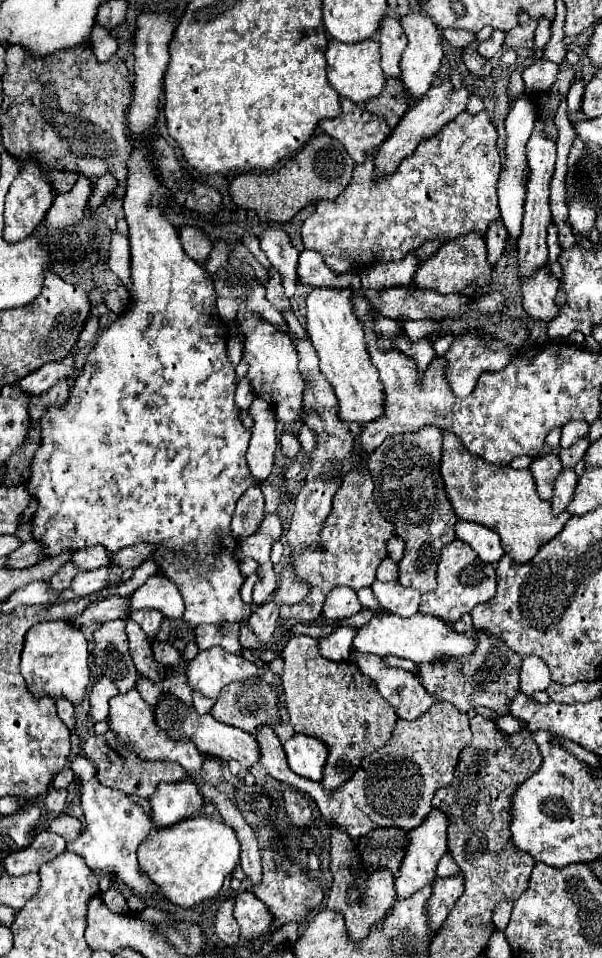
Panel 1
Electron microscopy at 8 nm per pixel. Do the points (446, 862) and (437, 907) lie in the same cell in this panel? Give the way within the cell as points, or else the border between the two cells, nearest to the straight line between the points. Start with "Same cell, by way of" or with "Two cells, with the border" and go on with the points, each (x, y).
Two cells, with the border (435, 881), (442, 878), (449, 878), (450, 876), (457, 876), (458, 872), (460, 871)

